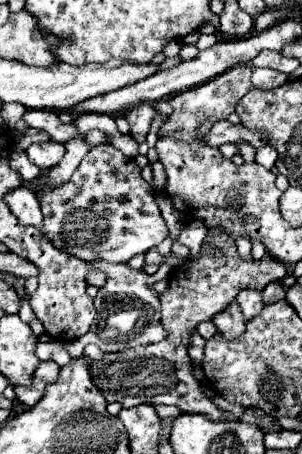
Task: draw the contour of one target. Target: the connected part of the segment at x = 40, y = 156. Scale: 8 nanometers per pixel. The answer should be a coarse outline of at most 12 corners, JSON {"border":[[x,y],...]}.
{"border":[[53,140],[27,148],[29,160],[49,170],[63,158],[63,144]]}

